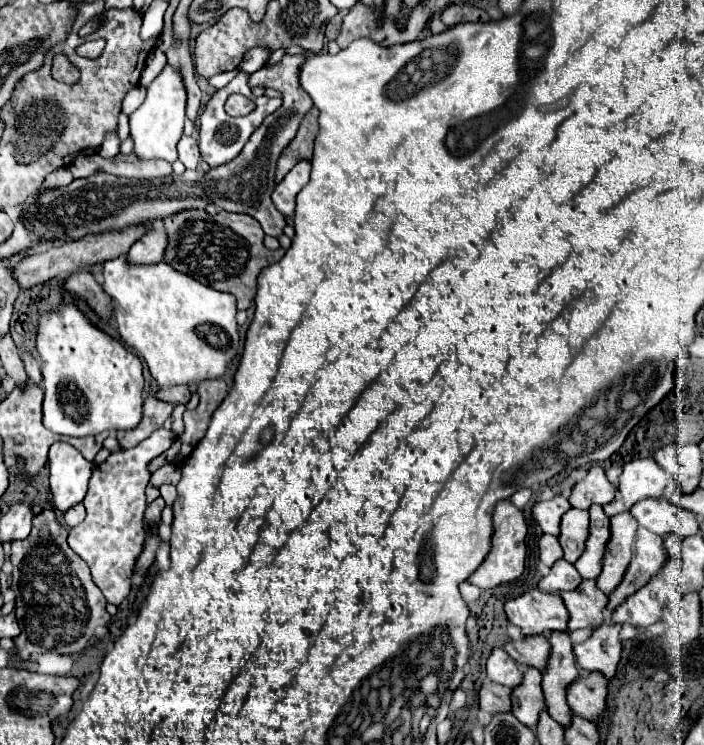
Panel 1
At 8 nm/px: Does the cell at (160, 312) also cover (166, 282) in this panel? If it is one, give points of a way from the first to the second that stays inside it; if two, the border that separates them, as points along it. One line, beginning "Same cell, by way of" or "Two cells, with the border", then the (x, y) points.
Same cell, by way of (167, 297)

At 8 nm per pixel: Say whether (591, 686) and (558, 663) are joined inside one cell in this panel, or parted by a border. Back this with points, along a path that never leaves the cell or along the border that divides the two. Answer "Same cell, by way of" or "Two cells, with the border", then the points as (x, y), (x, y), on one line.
Two cells, with the border (574, 715), (566, 699), (566, 689), (574, 681), (577, 681), (579, 677)

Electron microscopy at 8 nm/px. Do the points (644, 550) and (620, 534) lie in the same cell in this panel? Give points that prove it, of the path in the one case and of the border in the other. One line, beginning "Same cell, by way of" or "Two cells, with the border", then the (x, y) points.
Two cells, with the border (609, 595), (614, 592), (614, 589), (618, 588), (618, 585), (621, 584), (625, 577), (626, 569), (629, 567), (634, 556), (634, 545), (638, 531)

